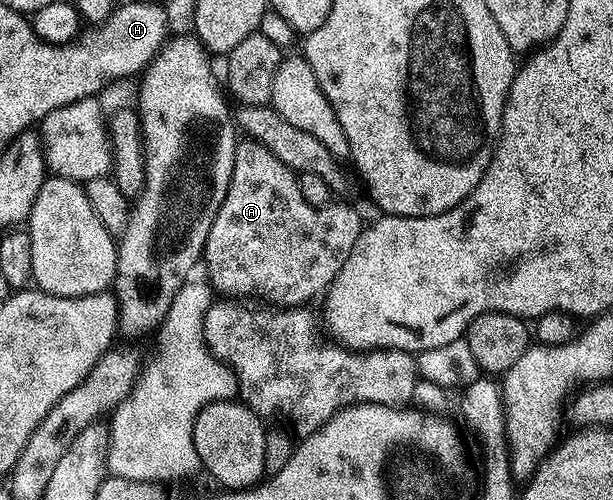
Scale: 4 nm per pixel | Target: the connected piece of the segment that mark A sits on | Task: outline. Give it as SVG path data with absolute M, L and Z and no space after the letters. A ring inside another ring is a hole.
M253 139L237 140L236 150L234 151L234 171L230 175L230 187L226 191L226 199L222 199L222 207L218 207L218 215L210 227L210 235L204 244L202 265L203 268L208 268L208 273L206 272L208 284L212 286L217 294L223 295L228 299L257 297L260 300L257 302L267 303L272 307L307 306L309 304L307 301L314 300L316 296L319 298L327 290L328 286L332 284L333 279L338 275L338 271L342 271L342 263L346 263L346 259L350 259L350 251L354 248L354 243L358 243L358 235L362 228L359 211L351 209L348 205L336 204L329 203L319 209L310 203L306 203L306 199L302 199L302 187L295 169L286 167L286 163L282 163L282 159L278 159L278 155L274 155L274 151L270 151L262 142Z

